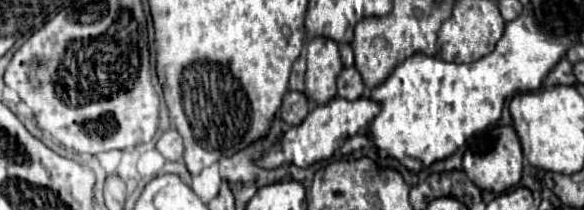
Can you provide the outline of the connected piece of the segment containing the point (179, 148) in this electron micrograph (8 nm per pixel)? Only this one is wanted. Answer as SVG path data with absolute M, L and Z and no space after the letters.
M167 129L157 141L157 149L163 153L169 161L181 161L183 159L183 137L177 129Z

